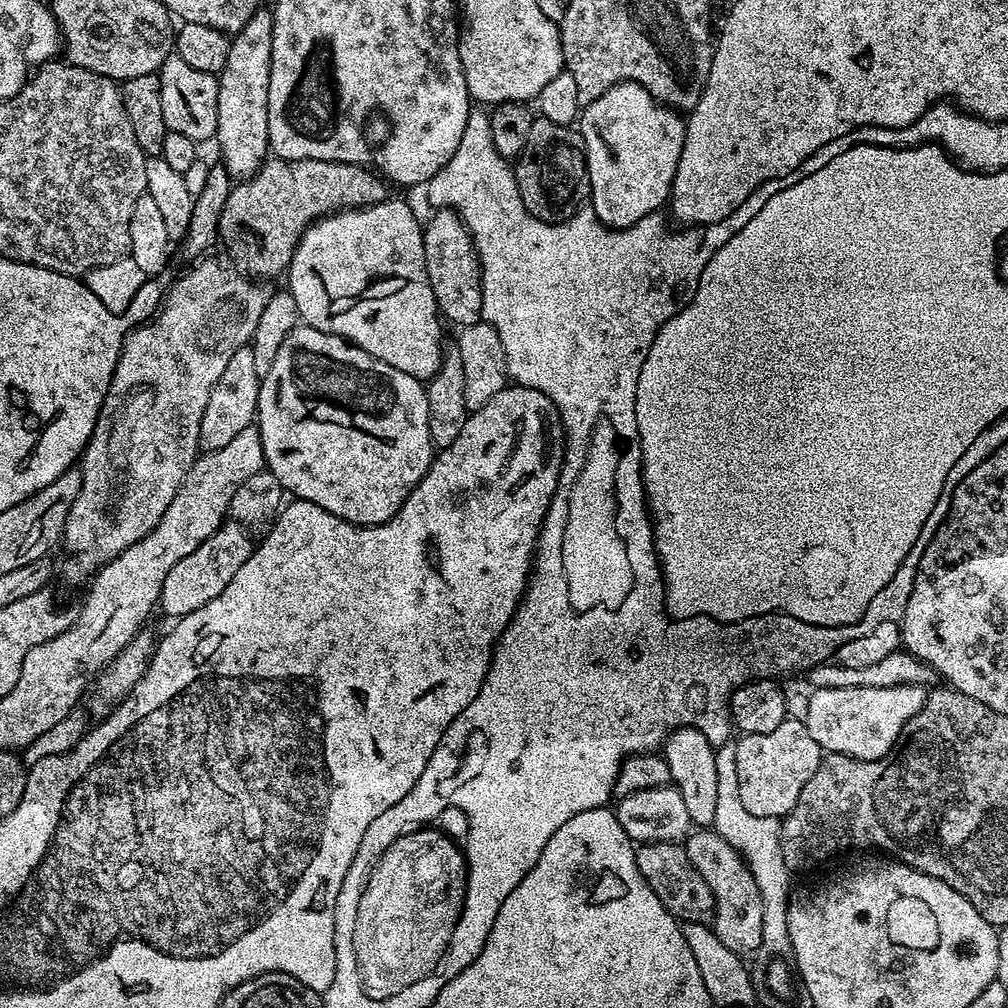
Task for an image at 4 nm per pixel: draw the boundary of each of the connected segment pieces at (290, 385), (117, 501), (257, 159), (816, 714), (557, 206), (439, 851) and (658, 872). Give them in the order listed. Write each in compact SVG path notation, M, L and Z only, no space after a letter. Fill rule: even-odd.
M307 326L296 327L286 338L286 342L278 346L278 355L275 356L274 363L260 381L254 424L260 430L267 471L272 472L274 478L278 478L285 493L306 502L314 502L314 506L322 506L322 510L330 510L330 514L349 520L352 524L371 526L389 520L404 505L404 499L408 497L414 485L430 470L434 459L434 449L430 438L428 393L425 385L419 380L410 378L410 374L402 374L402 370L394 370L394 366L386 366L386 362L366 354L355 344L349 344L348 341L343 340L341 336L326 334L322 330L314 330Z
M204 258L199 261L172 289L168 292L168 297L164 300L164 309L153 318L149 324L144 324L141 328L136 328L132 333L125 335L122 340L120 357L116 363L116 369L112 375L112 381L108 387L106 398L100 407L100 413L96 419L94 430L90 434L88 444L78 461L78 467L82 474L82 490L78 490L78 498L74 498L74 506L70 506L70 514L66 518L64 535L62 537L62 548L68 551L68 561L64 564L64 576L68 580L84 580L100 571L104 565L110 563L115 556L122 554L134 542L146 538L158 526L162 514L166 514L166 506L178 494L178 486L184 481L184 476L188 473L188 467L196 461L200 446L200 427L202 426L202 414L206 414L206 402L210 402L210 394L218 382L218 377L222 370L226 370L226 365L230 362L230 357L234 355L234 350L245 347L251 341L254 330L258 326L258 318L262 318L262 310L266 306L269 293L263 292L259 288L255 279L249 278L239 267L231 263L223 264L220 260L208 260Z
M260 6L239 32L233 35L228 48L226 66L218 74L218 126L215 143L220 143L219 159L223 161L228 175L247 178L269 159L268 147L268 87L270 86L270 58L273 57L273 16L271 9Z
M914 686L889 688L818 688L802 713L810 738L824 752L846 754L859 760L882 760L896 747L906 722L924 709L925 689Z
M543 118L533 119L526 146L514 161L518 194L534 218L547 224L570 220L579 208L585 207L590 196L588 163L584 157L584 139L572 126L558 126Z
M429 828L424 838L406 838L402 844L396 846L396 874L386 872L386 886L382 886L382 874L378 876L376 886L364 898L366 904L382 902L380 908L384 910L368 910L364 908L364 916L368 918L370 912L380 916L384 924L378 926L366 924L356 928L356 950L358 950L359 980L369 1000L391 999L406 986L418 982L419 978L432 972L433 966L441 961L441 956L451 938L456 934L457 918L464 908L465 886L467 884L467 863L463 851L436 828Z
M683 843L641 844L636 848L636 861L638 862L638 874L646 878L650 890L658 894L658 902L662 902L662 906L666 906L668 913L675 916L677 921L684 924L711 925L712 919L716 916L716 899L710 886L706 886L702 874L694 870Z

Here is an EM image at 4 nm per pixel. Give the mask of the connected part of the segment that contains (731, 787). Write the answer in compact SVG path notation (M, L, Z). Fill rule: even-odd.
M730 738L716 748L717 763L717 809L714 810L713 831L730 842L736 851L744 857L758 886L759 897L762 898L763 918L763 953L784 955L791 949L789 940L789 898L794 890L792 869L786 866L781 846L781 821L778 818L764 818L762 815L751 814L742 803L739 795L737 744Z

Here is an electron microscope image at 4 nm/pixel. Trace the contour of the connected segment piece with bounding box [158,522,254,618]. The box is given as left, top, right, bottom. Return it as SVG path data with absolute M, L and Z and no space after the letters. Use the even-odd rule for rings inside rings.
M225 522L219 530L206 542L194 550L194 554L186 554L182 562L178 562L166 574L166 582L162 582L160 591L159 611L164 611L171 618L179 618L198 610L198 606L206 606L210 598L218 598L226 586L230 586L230 578L238 574L242 562L250 558L254 551L254 540L243 524ZM252 539L252 540L251 540Z

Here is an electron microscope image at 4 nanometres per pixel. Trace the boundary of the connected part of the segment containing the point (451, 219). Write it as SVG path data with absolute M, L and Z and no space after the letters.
M436 210L431 213L432 221L423 225L424 249L426 250L426 274L430 278L430 286L434 290L434 298L440 307L441 317L449 325L463 326L478 324L482 320L482 278L480 277L480 257L476 254L476 247L472 235L468 232L460 215L451 210Z

